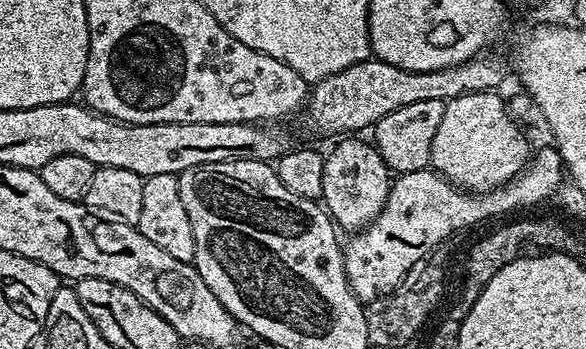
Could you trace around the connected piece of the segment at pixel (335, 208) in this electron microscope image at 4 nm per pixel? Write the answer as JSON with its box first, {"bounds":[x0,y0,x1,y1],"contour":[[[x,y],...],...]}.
{"bounds":[322,135,390,230],"contour":[[[348,135],[332,150],[327,150],[322,171],[322,204],[329,217],[341,230],[365,229],[382,211],[388,198],[390,171],[377,151],[375,144],[359,141],[356,135]]]}

